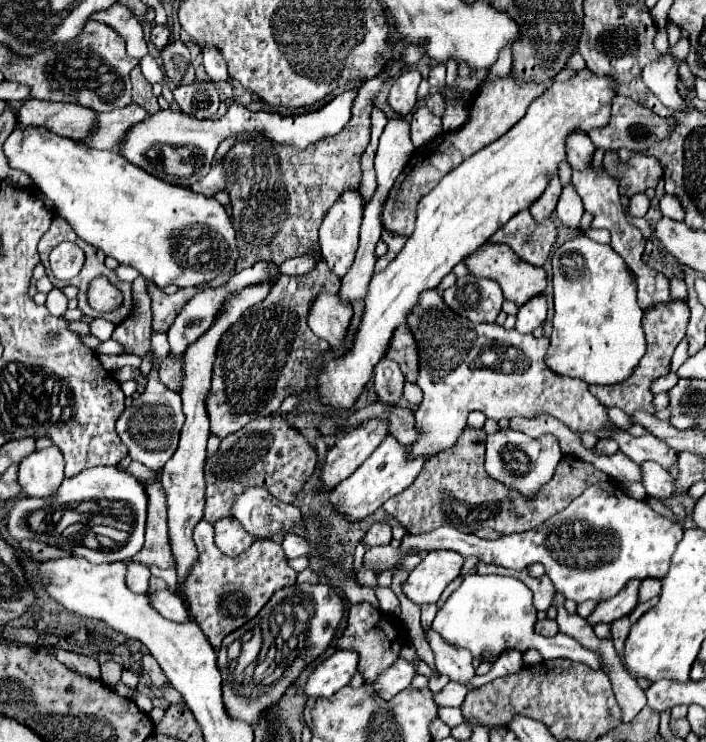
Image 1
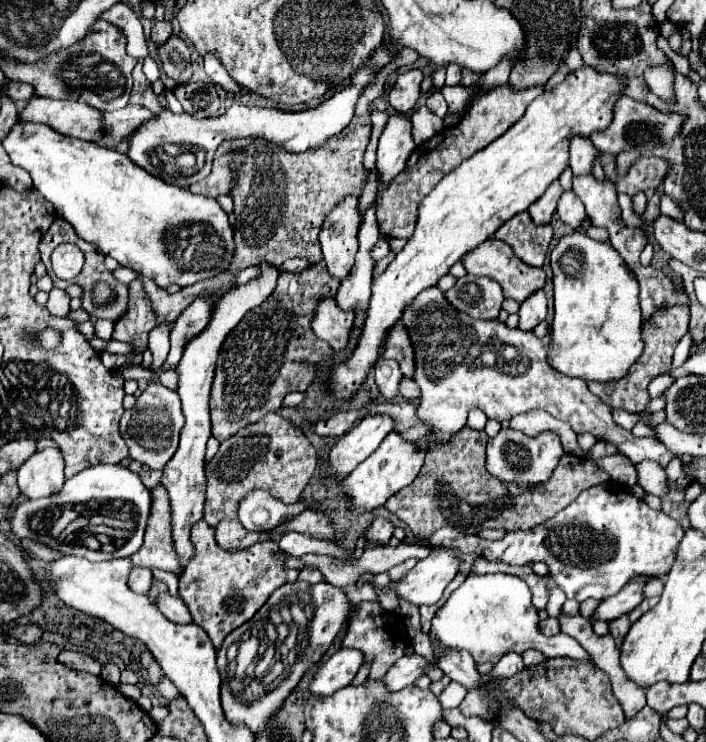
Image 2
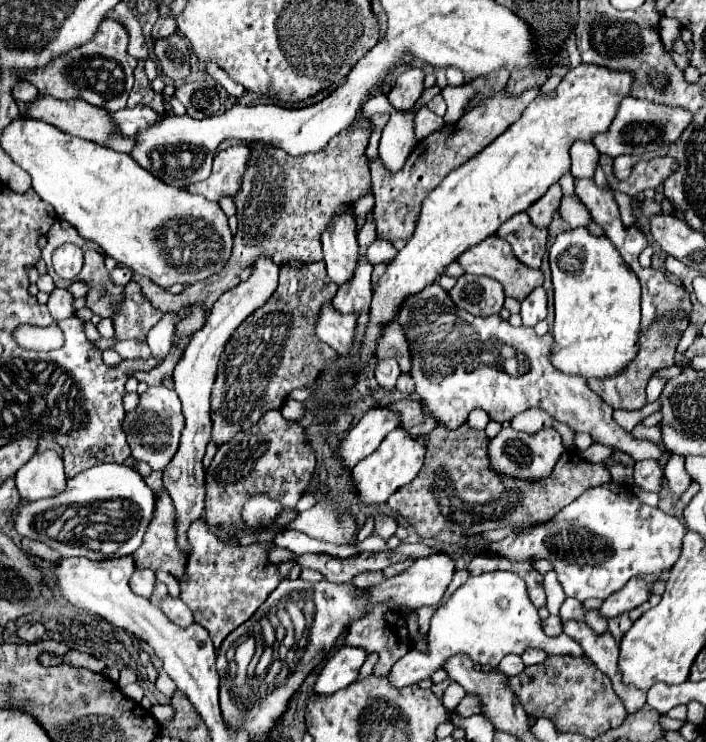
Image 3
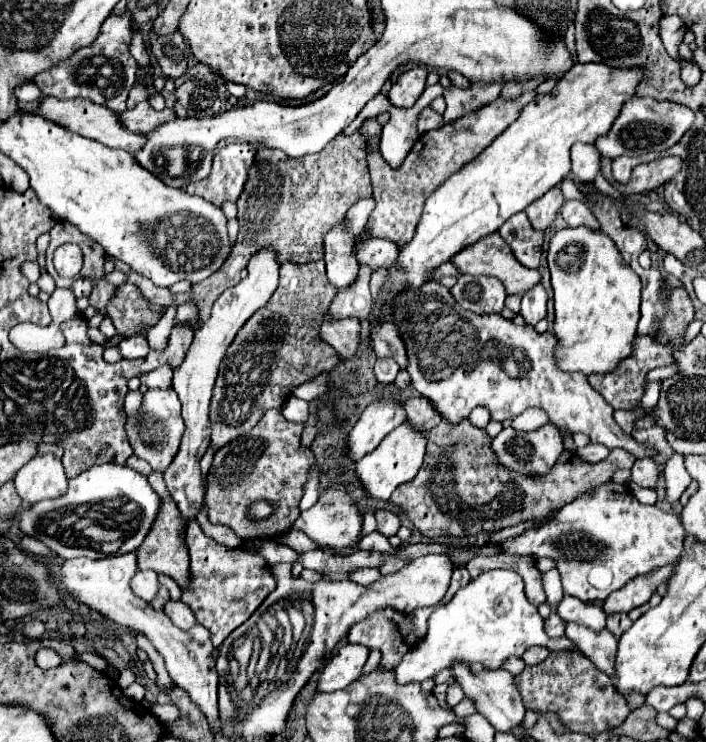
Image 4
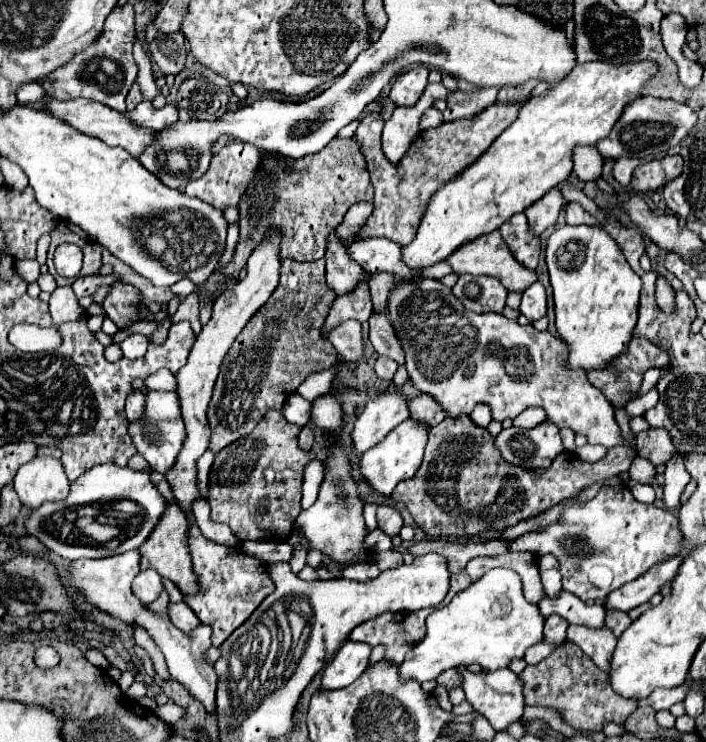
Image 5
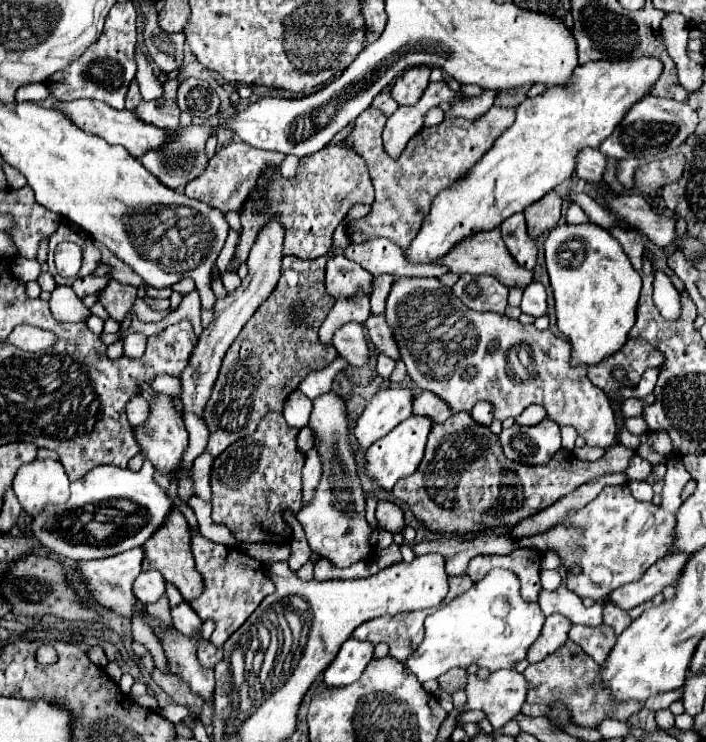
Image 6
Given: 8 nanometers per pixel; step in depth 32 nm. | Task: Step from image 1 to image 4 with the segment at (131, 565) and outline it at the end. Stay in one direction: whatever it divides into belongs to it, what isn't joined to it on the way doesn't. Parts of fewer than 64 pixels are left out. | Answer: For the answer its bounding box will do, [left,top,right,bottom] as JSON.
[130,570,158,600]

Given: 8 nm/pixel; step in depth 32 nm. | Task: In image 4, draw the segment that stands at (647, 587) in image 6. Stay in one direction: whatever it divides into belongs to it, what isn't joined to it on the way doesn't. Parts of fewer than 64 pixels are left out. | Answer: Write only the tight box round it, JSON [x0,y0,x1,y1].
[602,564,674,616]

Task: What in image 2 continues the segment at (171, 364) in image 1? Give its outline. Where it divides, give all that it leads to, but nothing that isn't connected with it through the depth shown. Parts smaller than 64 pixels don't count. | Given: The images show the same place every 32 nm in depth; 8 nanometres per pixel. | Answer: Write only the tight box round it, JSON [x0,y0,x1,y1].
[159,367,178,390]

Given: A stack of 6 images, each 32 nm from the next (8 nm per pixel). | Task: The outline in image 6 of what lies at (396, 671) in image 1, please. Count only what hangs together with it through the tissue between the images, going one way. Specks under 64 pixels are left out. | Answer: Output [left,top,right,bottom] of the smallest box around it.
[404,568,544,682]

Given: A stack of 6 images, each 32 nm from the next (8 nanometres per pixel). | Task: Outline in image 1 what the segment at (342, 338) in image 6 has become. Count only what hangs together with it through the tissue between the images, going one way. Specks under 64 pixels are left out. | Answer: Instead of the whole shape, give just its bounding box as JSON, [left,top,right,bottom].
[310,294,352,346]

